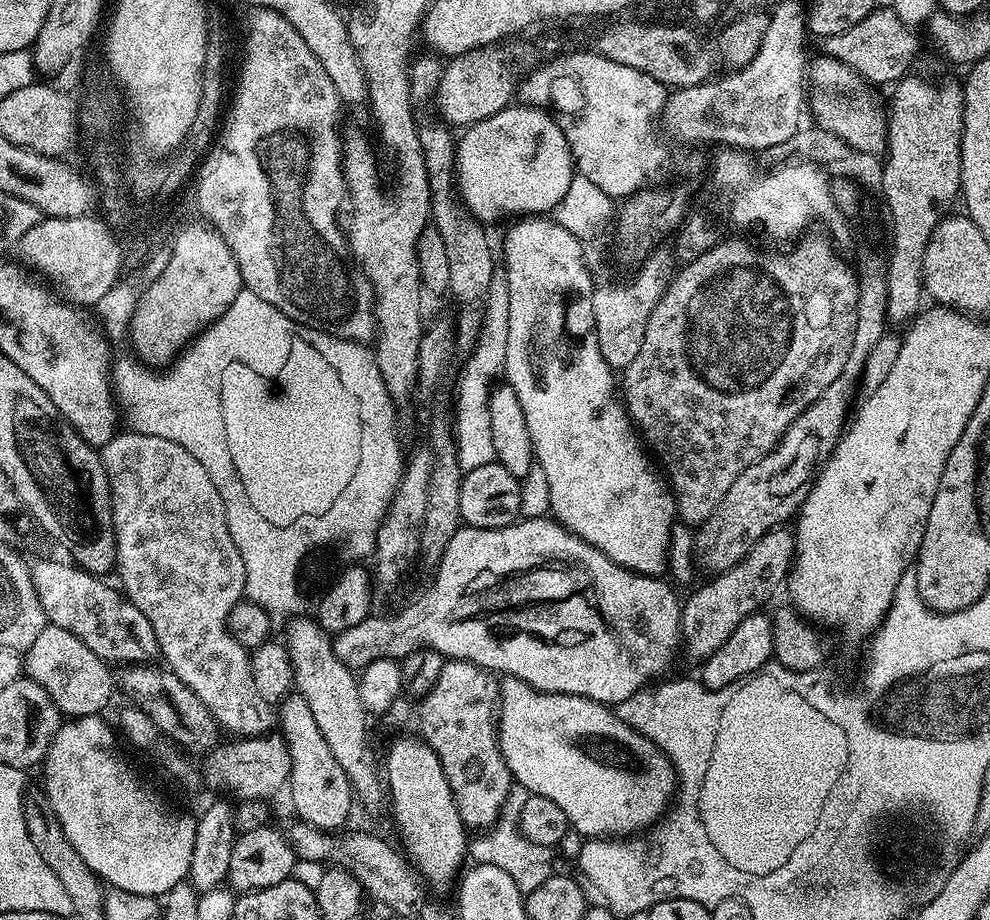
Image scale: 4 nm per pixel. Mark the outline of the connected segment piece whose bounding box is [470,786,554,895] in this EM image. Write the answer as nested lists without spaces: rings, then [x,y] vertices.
[[[513,786],[508,791],[508,796],[504,800],[504,806],[500,809],[500,819],[492,825],[491,829],[471,841],[470,856],[475,863],[496,866],[498,870],[504,870],[514,879],[515,885],[520,892],[528,895],[529,892],[538,888],[542,882],[552,875],[553,849],[549,845],[534,844],[522,837],[522,833],[517,827],[522,814],[522,806],[526,806],[529,798],[528,791],[519,786]]]

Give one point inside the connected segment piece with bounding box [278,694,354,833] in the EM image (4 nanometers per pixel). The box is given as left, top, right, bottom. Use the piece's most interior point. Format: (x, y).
(321, 794)

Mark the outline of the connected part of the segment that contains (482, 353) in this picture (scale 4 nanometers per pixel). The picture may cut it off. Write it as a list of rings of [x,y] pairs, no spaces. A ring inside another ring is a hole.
[[[503,270],[493,271],[488,292],[484,296],[484,317],[476,344],[467,353],[464,369],[456,380],[456,408],[452,429],[456,432],[456,453],[461,469],[477,468],[495,461],[494,438],[490,438],[490,394],[494,381],[503,373],[506,337],[510,335],[510,286]]]

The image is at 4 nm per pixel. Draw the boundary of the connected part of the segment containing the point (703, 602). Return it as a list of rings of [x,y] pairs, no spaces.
[[[786,526],[772,528],[762,538],[757,540],[747,554],[732,568],[728,568],[726,571],[715,575],[712,579],[709,579],[712,581],[708,584],[700,587],[688,598],[686,596],[681,605],[680,613],[680,633],[683,652],[685,651],[694,660],[698,659],[697,661],[707,659],[710,653],[713,653],[734,632],[738,622],[742,618],[751,616],[754,612],[759,611],[776,586],[779,583],[781,585],[787,579],[788,569],[791,567],[794,555],[795,535],[793,531]]]

